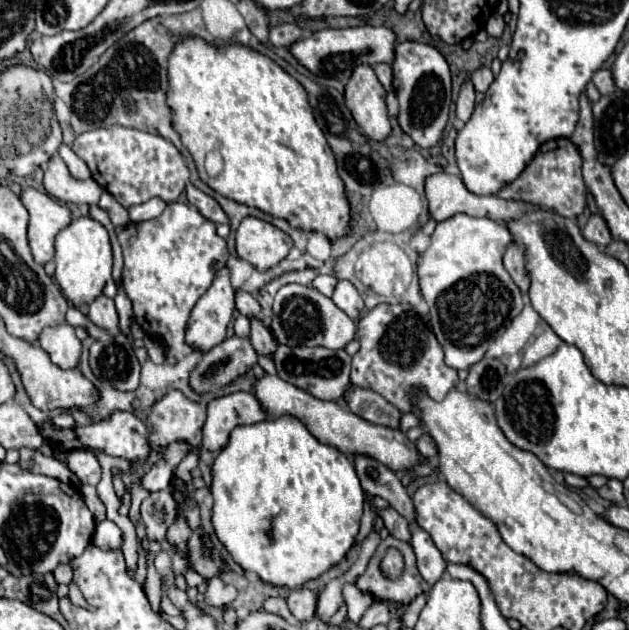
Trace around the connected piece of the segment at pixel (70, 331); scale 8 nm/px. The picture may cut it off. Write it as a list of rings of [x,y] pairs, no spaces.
[[[62,323],[62,327],[44,327],[42,335],[38,335],[38,343],[44,351],[48,351],[50,359],[62,367],[72,369],[78,365],[82,342],[74,335],[74,327]]]

